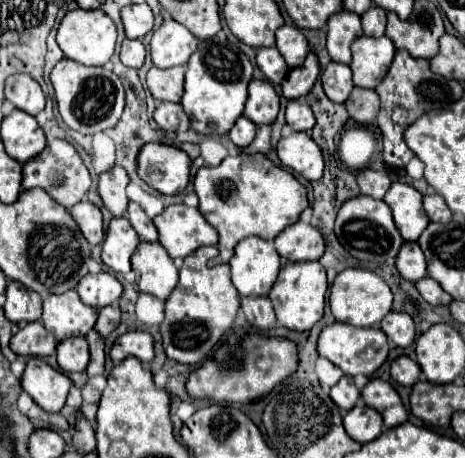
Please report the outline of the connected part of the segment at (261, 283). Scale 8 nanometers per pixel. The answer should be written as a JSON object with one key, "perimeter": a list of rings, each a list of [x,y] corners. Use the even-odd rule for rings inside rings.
{"perimeter":[[[244,238],[236,244],[230,268],[240,296],[268,296],[280,270],[280,256],[272,240]]]}

